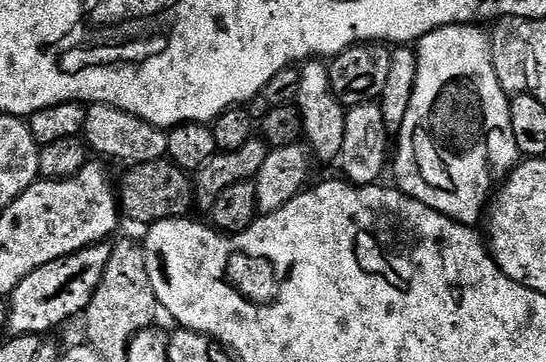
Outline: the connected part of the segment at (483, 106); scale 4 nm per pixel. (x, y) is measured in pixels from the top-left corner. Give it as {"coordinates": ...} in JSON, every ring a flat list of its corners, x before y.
{"coordinates":[[451,25,436,29,432,33,428,33,424,38,417,40,416,54,418,56,418,72,416,73,416,85,412,93,410,108,396,135,396,151,398,147,398,156,395,159,393,156,392,159,392,171,394,167,394,175,398,178,398,183,396,182,397,190,416,201,420,201,424,205,428,205,432,209,436,209,441,215,446,215,449,219,455,219,456,222,467,225,477,224,476,221,481,215,483,218,484,212,488,207,488,200,492,195,490,186,493,185,494,174,498,171,497,157,488,148,478,147,478,142,481,139,506,139,506,141,510,141,514,137,510,128,510,99,508,98,507,92,503,91,500,81,496,77,494,66,492,65,492,53,490,52,491,40,488,38,487,32,485,35,481,31,482,29,478,25]]}

